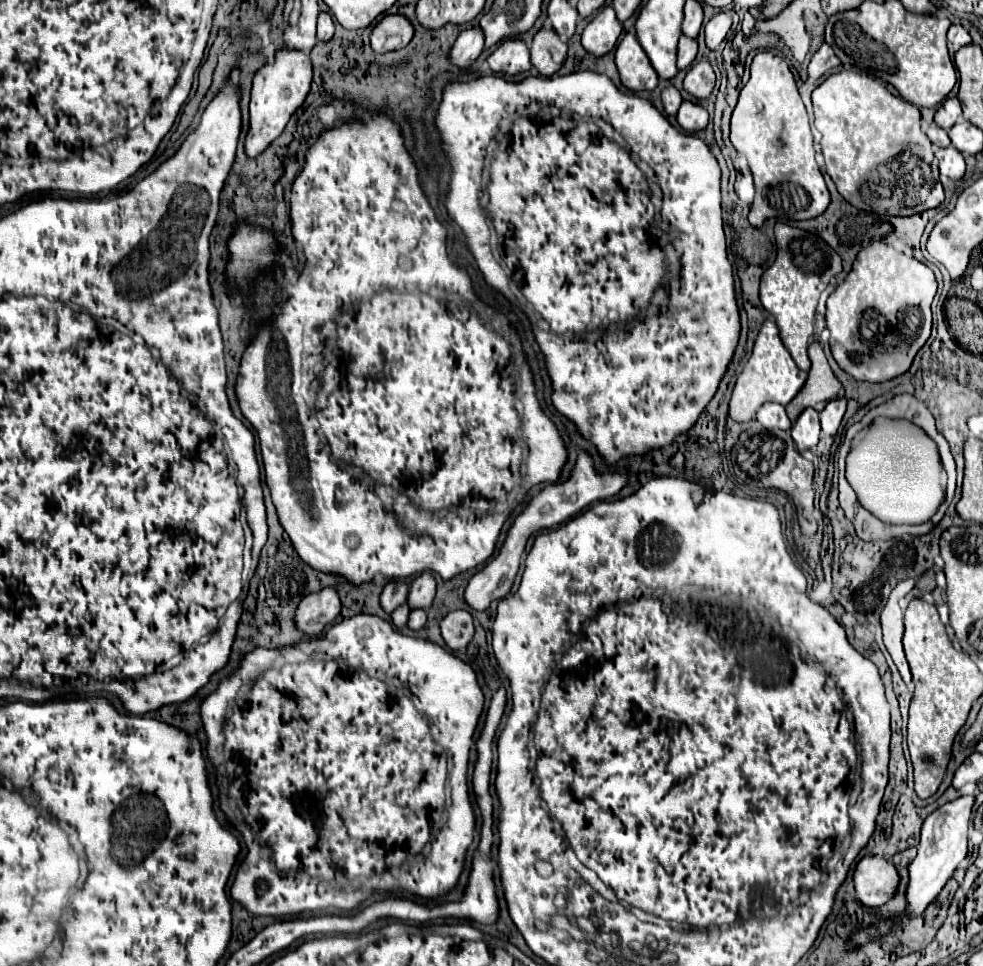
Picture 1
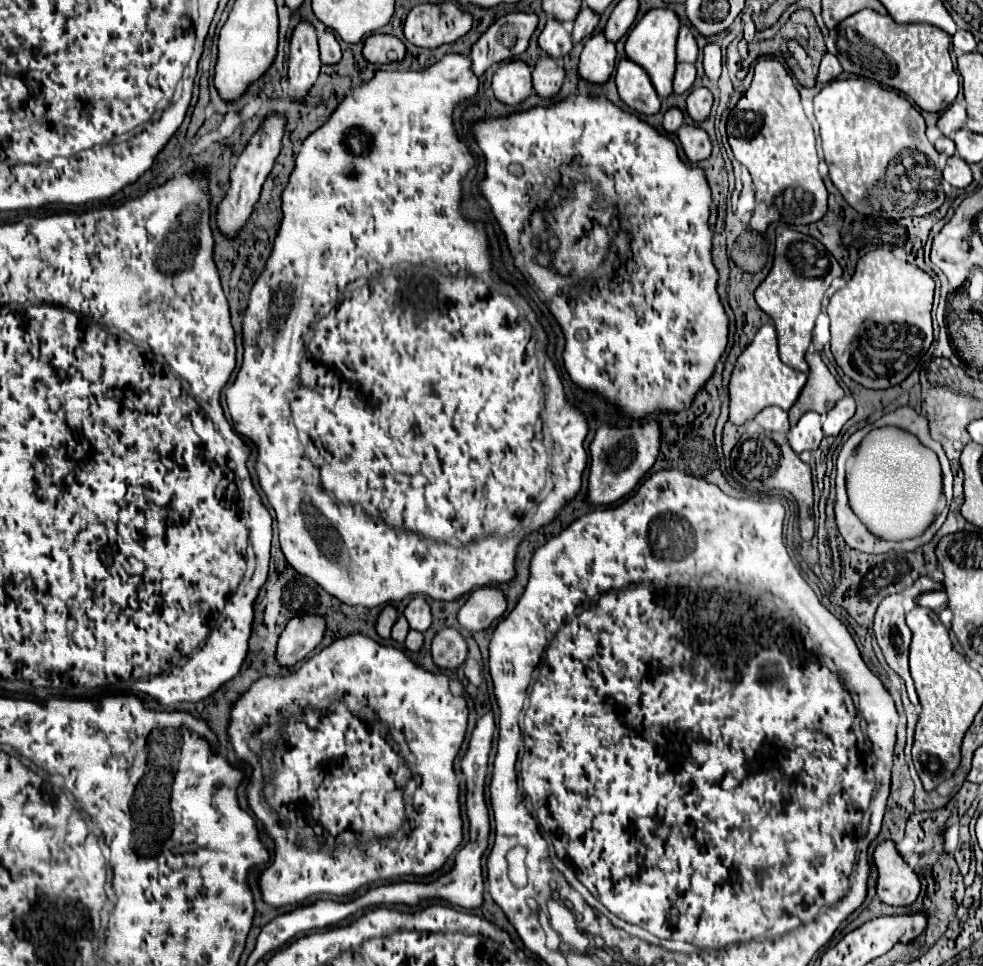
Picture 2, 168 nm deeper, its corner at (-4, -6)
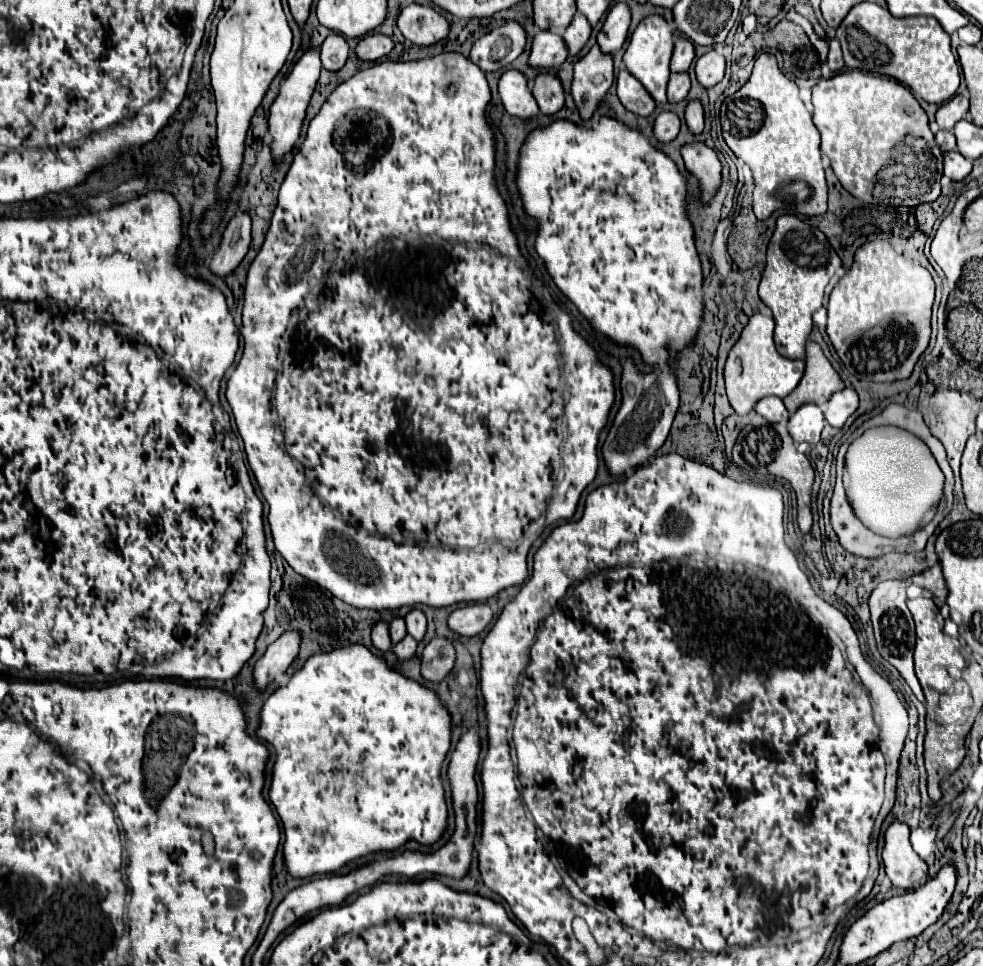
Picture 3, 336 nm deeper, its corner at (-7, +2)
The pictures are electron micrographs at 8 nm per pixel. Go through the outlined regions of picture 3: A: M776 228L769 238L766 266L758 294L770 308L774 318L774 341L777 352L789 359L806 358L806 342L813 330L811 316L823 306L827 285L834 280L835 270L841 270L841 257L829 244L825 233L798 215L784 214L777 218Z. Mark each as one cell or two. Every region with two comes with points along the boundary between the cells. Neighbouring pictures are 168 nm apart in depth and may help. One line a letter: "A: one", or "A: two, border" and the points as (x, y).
A: one

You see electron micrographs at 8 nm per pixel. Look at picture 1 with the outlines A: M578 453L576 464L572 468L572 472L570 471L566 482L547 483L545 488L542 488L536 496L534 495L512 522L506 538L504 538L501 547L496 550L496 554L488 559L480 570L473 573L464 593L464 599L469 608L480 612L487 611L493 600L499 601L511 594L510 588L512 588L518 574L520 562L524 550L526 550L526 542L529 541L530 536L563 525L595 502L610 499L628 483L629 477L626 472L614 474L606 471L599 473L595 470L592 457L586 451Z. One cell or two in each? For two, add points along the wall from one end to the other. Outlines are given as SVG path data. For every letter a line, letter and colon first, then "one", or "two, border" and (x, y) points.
A: one

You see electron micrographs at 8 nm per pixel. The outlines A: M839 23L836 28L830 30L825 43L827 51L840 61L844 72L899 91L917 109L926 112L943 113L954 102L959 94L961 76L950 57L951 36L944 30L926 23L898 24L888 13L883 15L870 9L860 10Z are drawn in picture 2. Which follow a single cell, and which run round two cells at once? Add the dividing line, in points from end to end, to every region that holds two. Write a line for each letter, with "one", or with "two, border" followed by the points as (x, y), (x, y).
A: one

